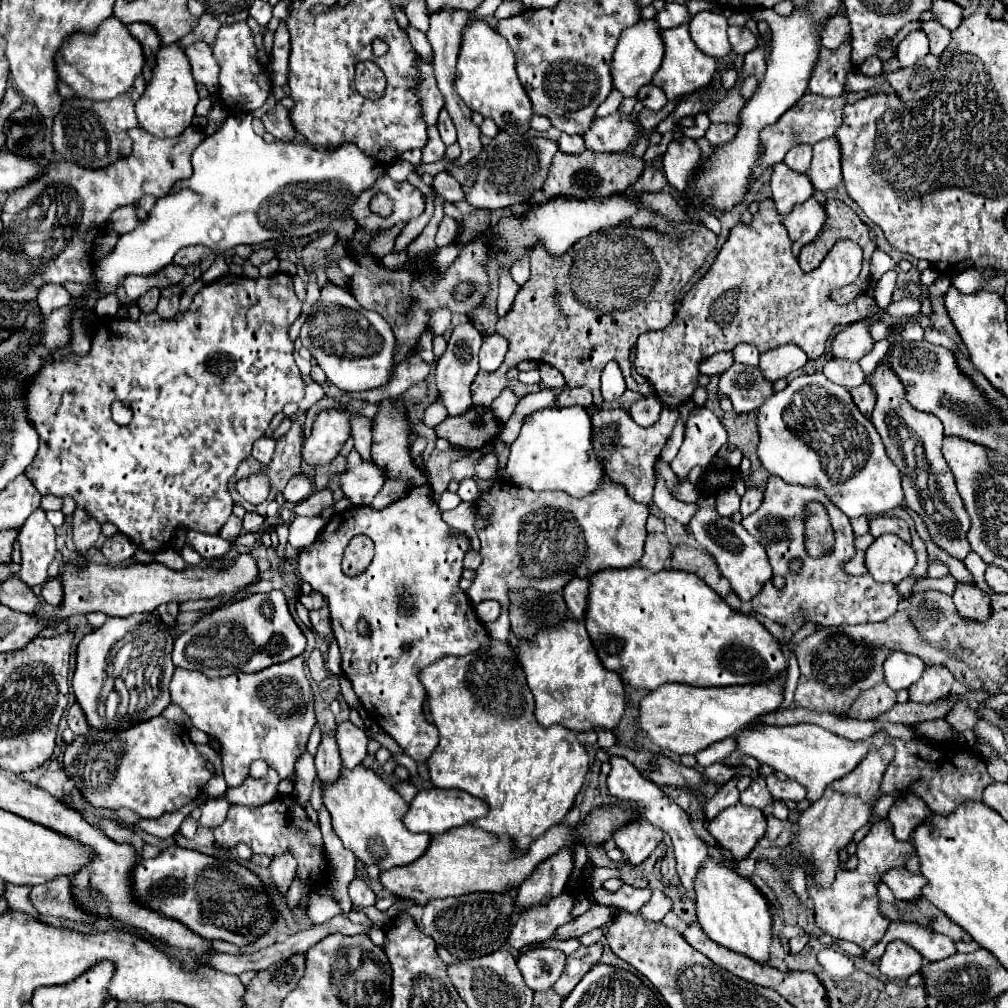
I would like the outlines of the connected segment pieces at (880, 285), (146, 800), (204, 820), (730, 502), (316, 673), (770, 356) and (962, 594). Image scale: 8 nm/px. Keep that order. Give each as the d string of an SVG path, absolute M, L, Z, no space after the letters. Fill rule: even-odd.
M889 270L878 280L874 280L874 299L881 309L886 309L892 301L892 293L896 287L897 273Z
M162 716L138 722L126 730L88 730L66 746L62 760L64 772L90 806L108 810L130 808L146 820L156 820L198 798L212 776L204 764L206 760L196 752L188 734ZM118 740L124 746L122 760L118 760Z
M224 796L206 800L206 802L200 806L202 816L200 816L198 824L200 824L200 826L206 826L206 828L216 828L216 826L220 826L220 824L224 822L226 814L228 814L228 808L230 808L230 804L228 804L228 800L224 800Z
M724 488L724 492L716 494L716 500L720 516L732 516L740 508L740 496L734 492L734 488Z
M320 650L310 652L308 670L310 670L310 676L316 680L316 684L320 684L326 678L326 666L324 666L324 658L322 658Z
M794 344L774 348L772 352L760 354L760 364L758 368L762 370L764 378L770 382L776 382L780 378L788 378L792 372L804 368L808 362L808 356L804 356L802 348L796 348Z
M958 584L952 600L960 616L964 616L966 620L988 620L988 616L992 614L988 594L984 594L978 586Z

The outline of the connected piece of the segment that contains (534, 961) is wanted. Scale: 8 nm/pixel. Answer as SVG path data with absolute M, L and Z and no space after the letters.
M530 950L518 958L524 982L530 990L548 990L564 970L566 954L560 950Z

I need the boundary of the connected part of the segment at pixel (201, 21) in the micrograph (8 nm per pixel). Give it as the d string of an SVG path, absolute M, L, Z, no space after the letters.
M202 14L202 16L198 18L196 26L192 28L192 32L186 36L186 42L180 42L180 46L186 48L186 46L194 44L196 40L204 40L206 36L208 36L208 42L206 42L206 44L214 46L214 38L216 38L218 28L220 28L220 22L218 22L212 14Z

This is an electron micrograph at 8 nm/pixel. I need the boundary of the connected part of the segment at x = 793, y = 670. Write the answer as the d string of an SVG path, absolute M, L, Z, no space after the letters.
M792 654L788 662L788 673L786 675L786 684L783 694L784 699L782 700L782 703L780 704L776 711L787 710L790 704L792 704L799 677L800 677L799 665L795 655Z

